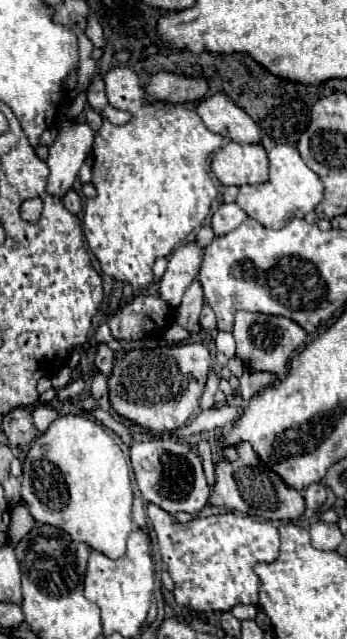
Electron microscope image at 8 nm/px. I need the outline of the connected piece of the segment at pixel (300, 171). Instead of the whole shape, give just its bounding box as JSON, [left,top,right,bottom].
[236,144,324,229]

